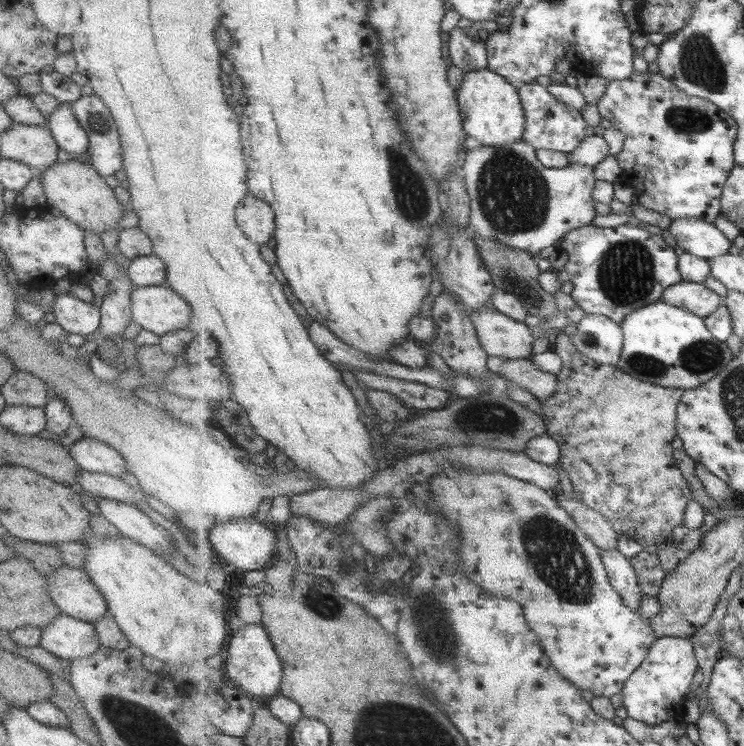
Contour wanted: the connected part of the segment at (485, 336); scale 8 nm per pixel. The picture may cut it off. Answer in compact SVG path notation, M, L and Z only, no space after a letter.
M487 306L471 312L480 343L490 356L527 359L533 350L530 326Z

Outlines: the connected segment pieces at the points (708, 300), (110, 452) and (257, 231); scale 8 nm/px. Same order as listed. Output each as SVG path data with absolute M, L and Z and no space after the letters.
M683 281L667 287L663 300L707 318L723 304L723 298L705 283Z
M82 436L68 446L69 457L79 469L120 477L129 472L125 460L119 457L114 448L91 437Z
M251 194L245 195L237 205L236 221L257 246L272 245L276 231L275 212L266 200Z

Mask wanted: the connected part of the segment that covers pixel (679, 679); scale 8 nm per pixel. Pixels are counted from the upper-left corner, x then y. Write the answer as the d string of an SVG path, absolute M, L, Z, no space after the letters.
M663 637L652 644L644 663L625 683L622 695L628 716L647 724L663 724L674 718L684 719L687 711L684 702L691 690L697 666L696 647L691 639Z

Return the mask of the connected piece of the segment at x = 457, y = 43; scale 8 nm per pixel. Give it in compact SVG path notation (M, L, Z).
M465 24L449 32L450 60L463 72L475 72L487 69L487 44L479 36L469 38L465 33Z

